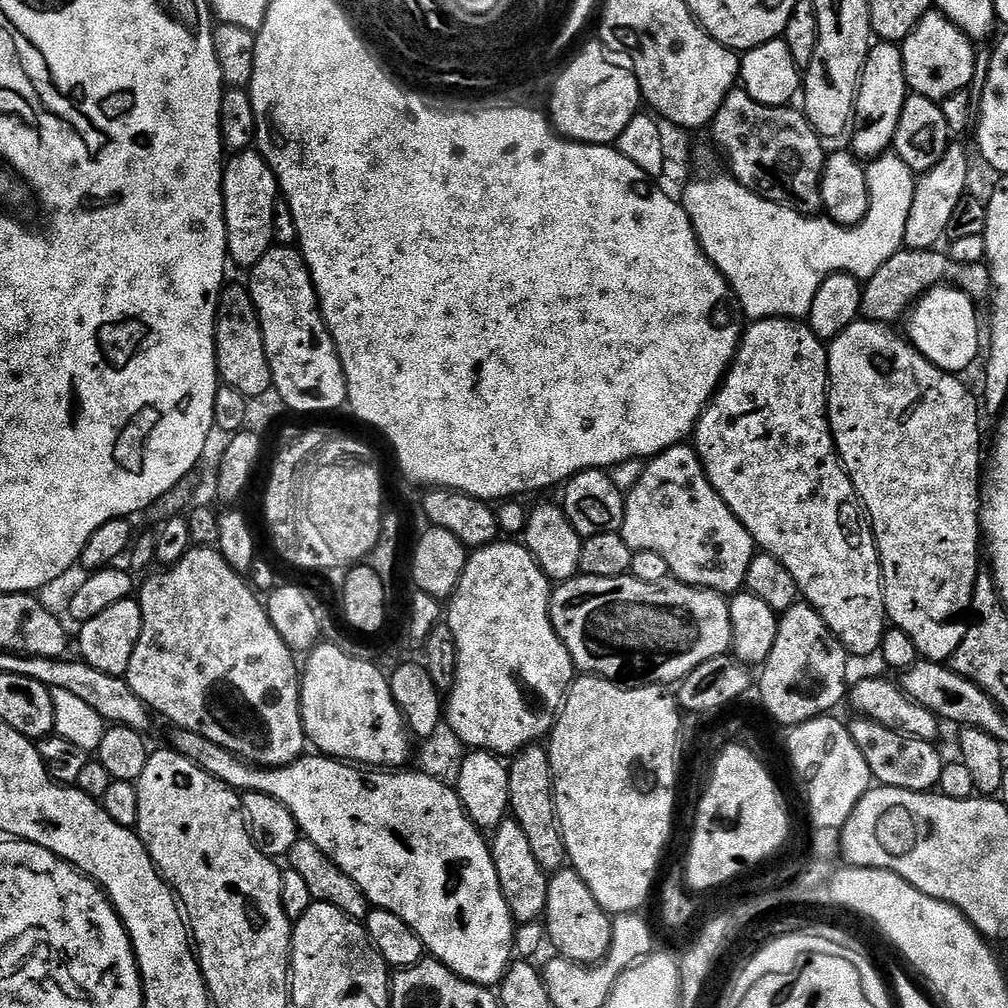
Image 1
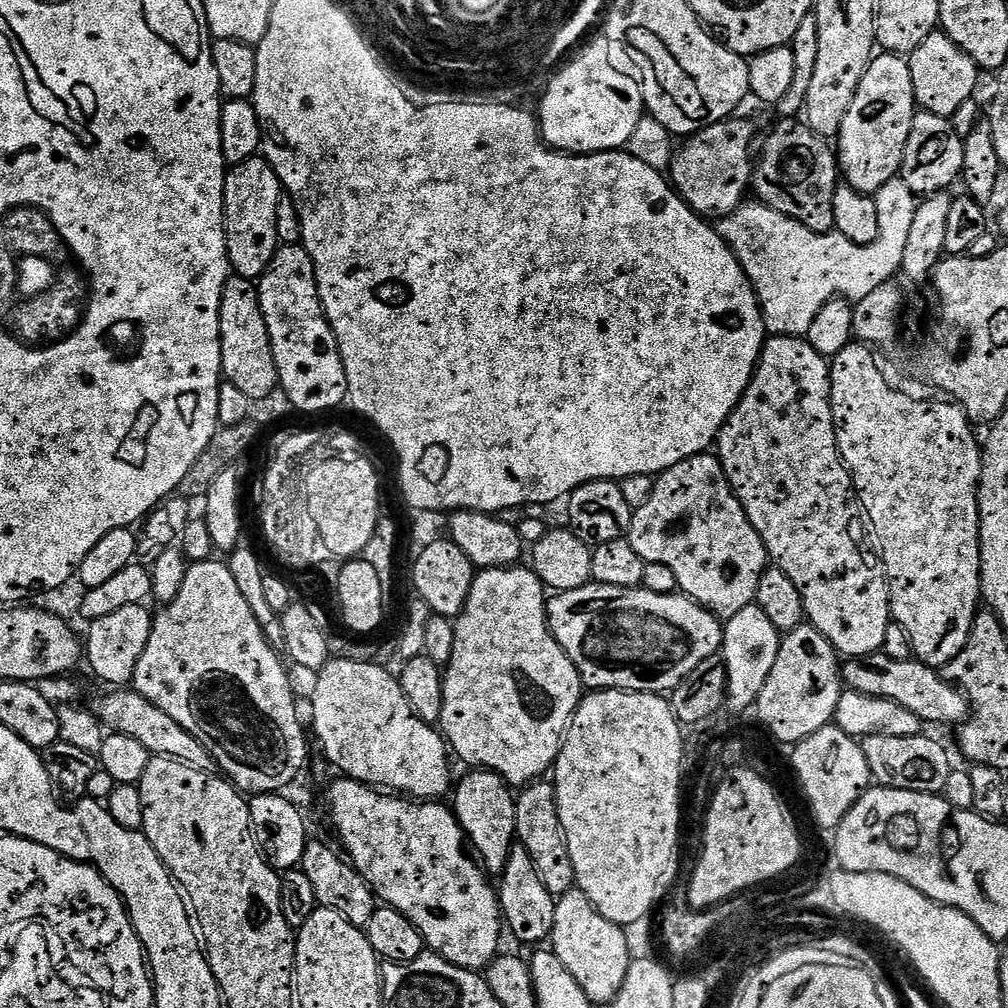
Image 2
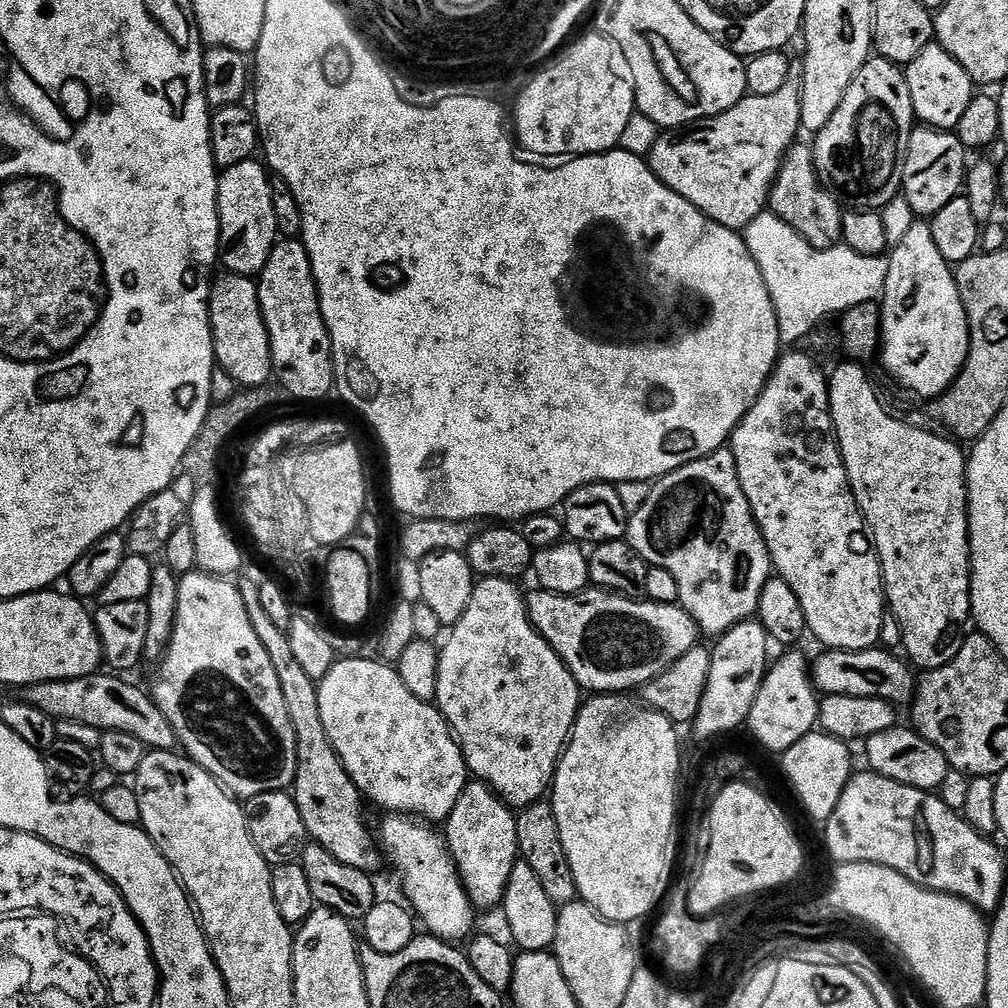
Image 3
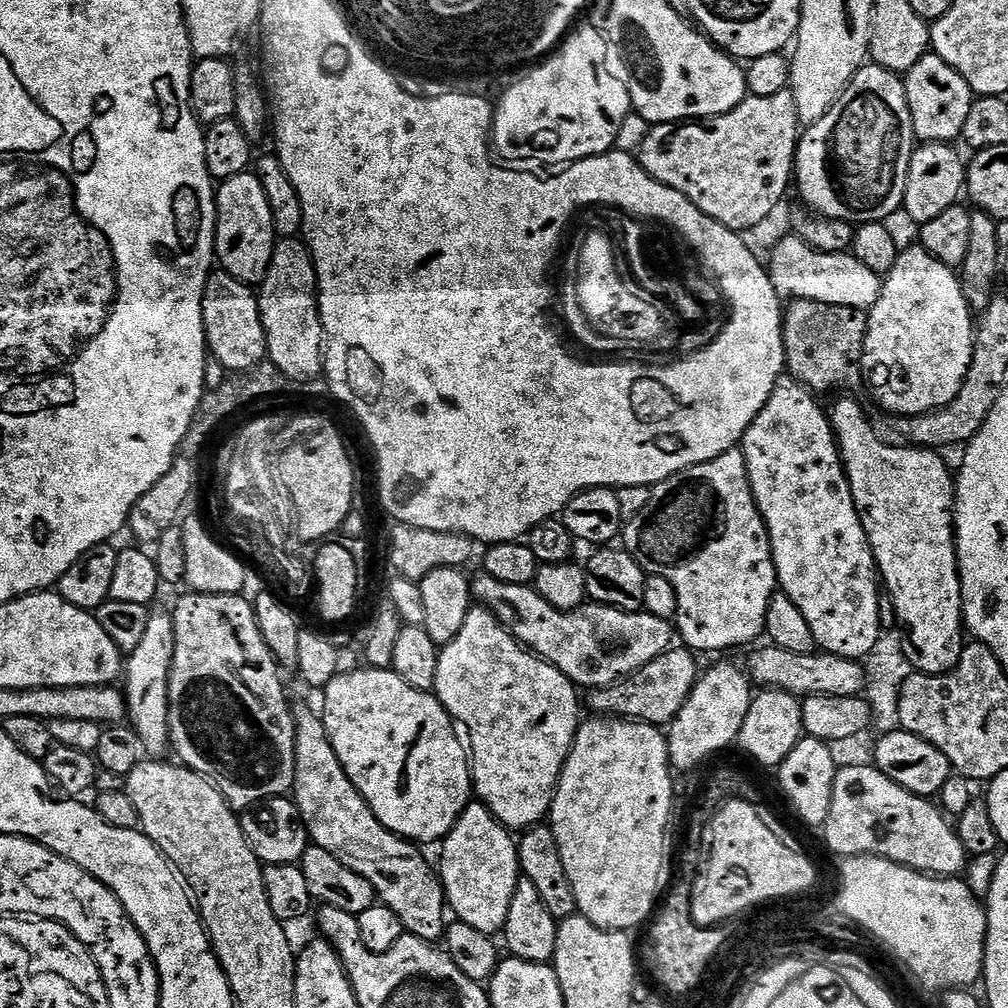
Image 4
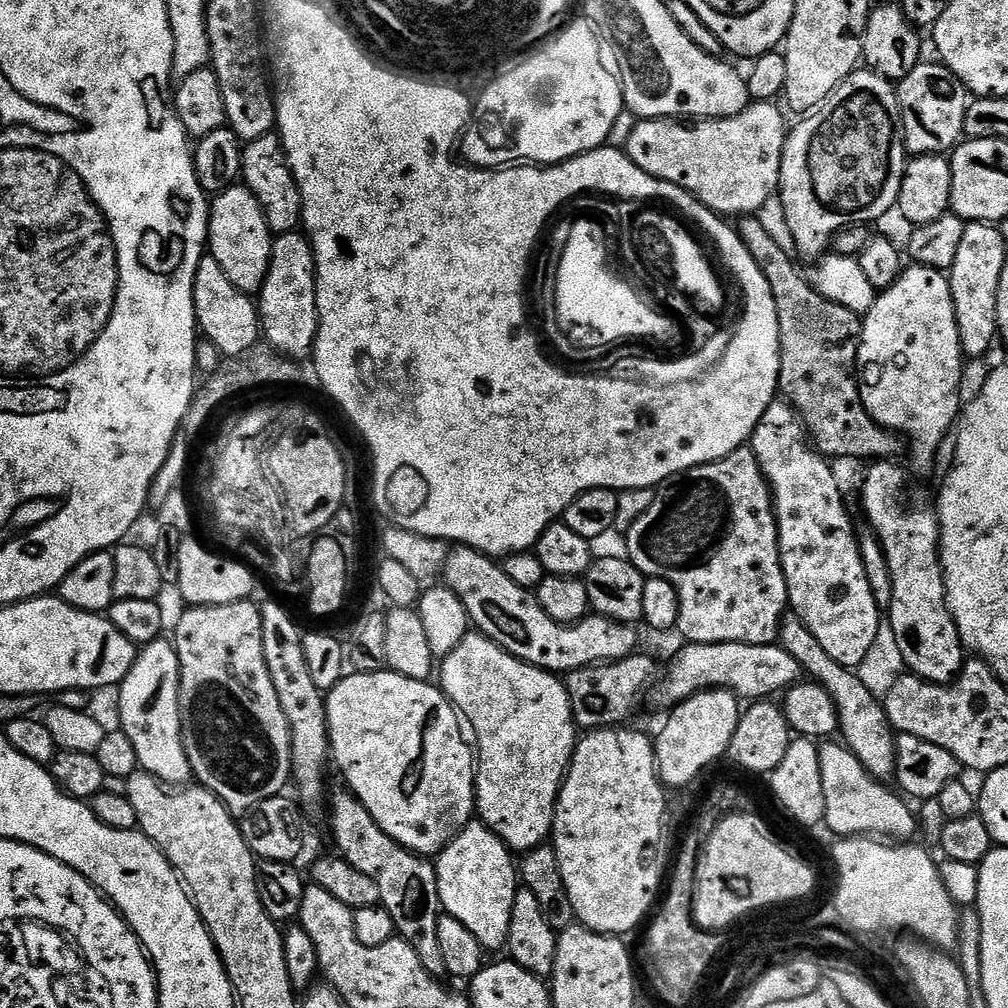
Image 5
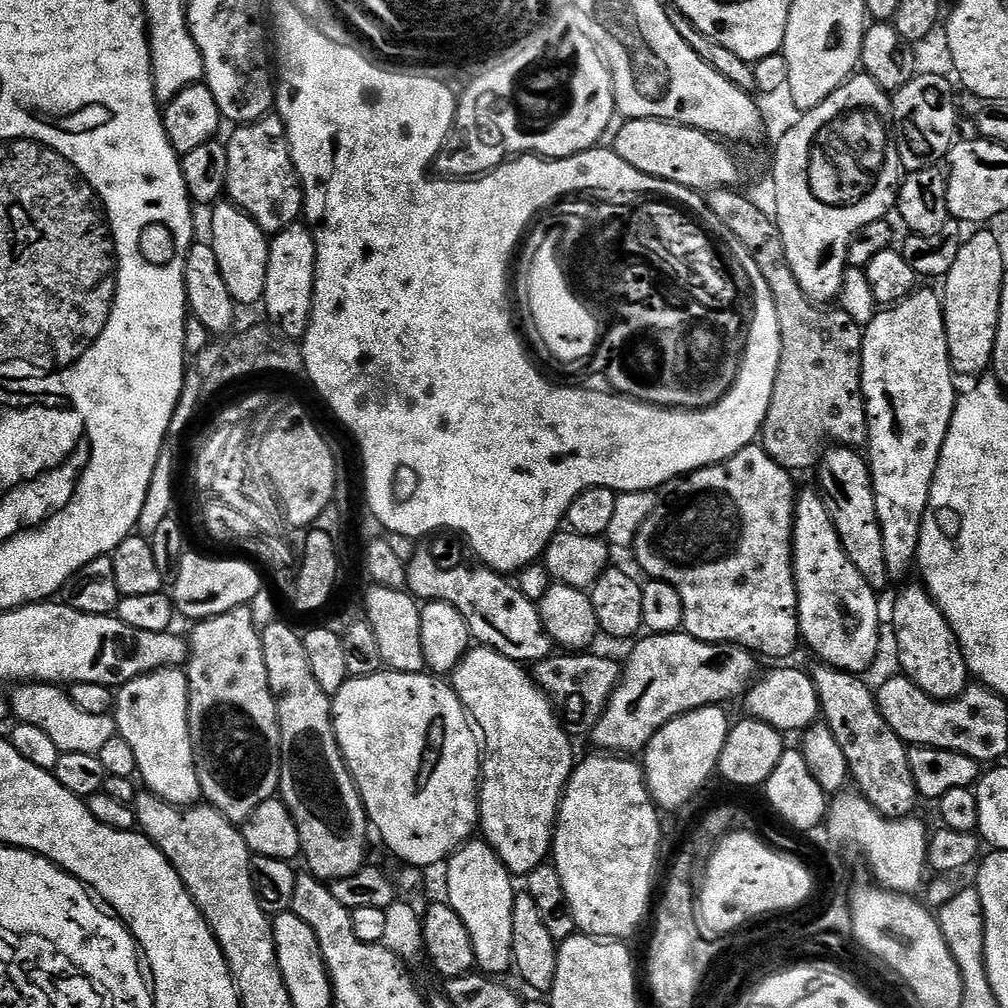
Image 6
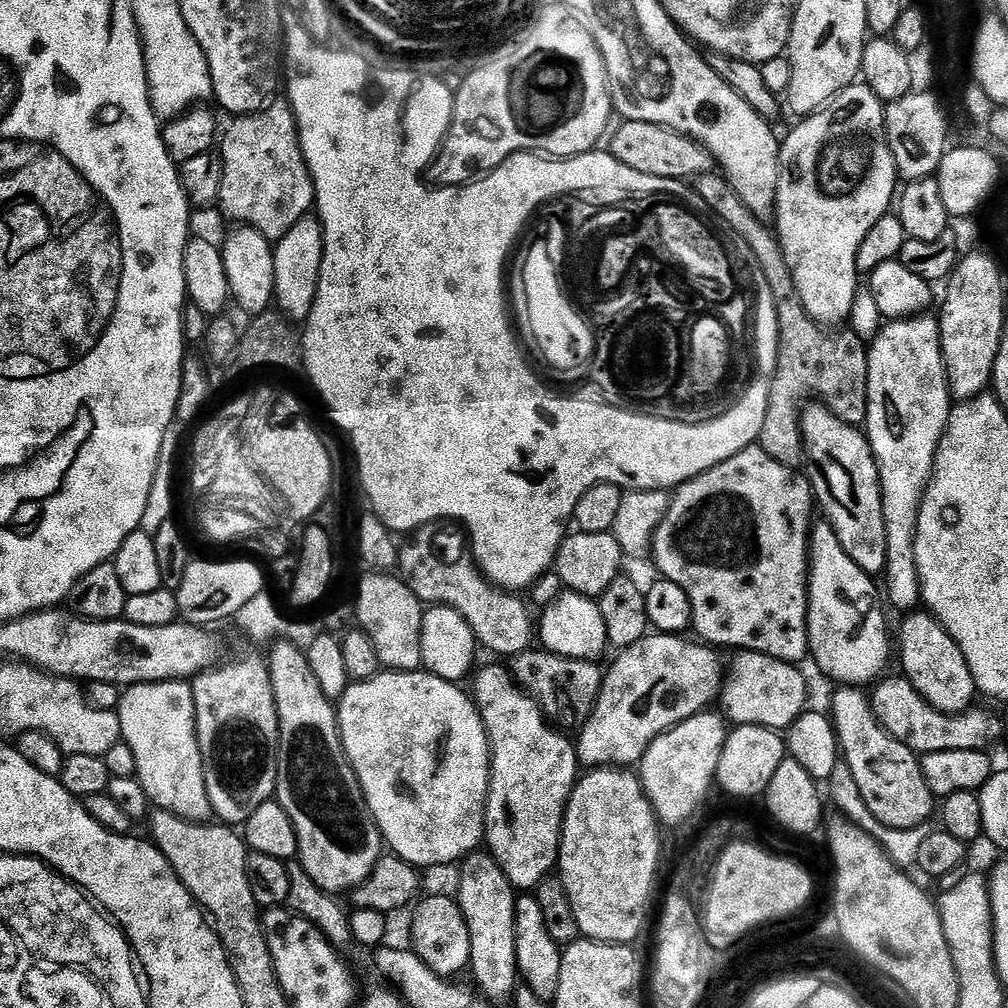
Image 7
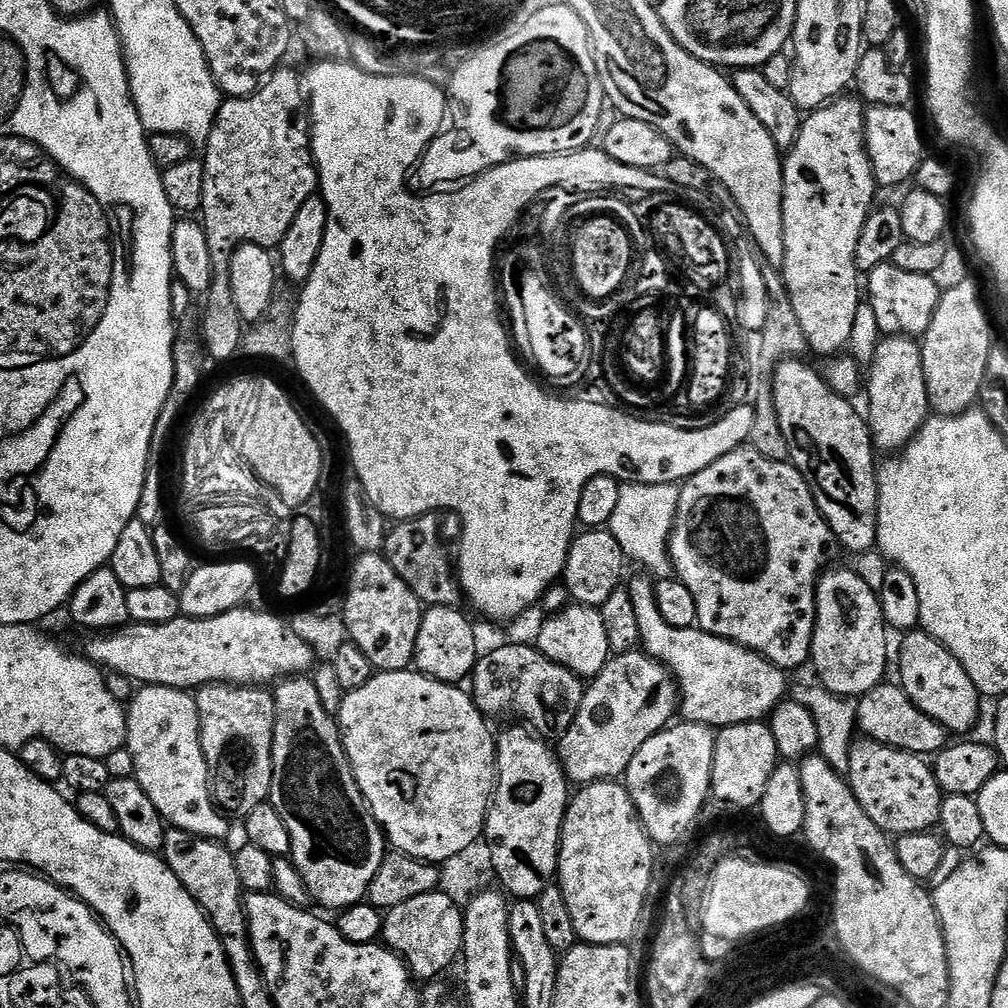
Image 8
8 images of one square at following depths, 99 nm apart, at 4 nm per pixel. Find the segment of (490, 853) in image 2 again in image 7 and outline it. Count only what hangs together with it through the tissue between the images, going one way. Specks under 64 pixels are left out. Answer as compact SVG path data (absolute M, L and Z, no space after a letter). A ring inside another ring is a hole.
M477 850L463 861L460 873L462 886L458 886L455 901L459 904L462 914L466 918L466 926L470 930L470 973L476 979L480 992L488 1000L500 1004L513 999L513 992L518 983L518 969L516 967L516 901L517 889L506 878L506 874L498 866L498 862L484 850Z

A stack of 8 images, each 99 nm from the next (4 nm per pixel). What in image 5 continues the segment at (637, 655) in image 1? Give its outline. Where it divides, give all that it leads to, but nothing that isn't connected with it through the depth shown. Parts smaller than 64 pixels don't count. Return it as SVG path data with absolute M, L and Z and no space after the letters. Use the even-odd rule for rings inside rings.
M456 546L448 553L442 573L443 587L454 590L466 606L466 614L475 631L489 636L512 656L553 674L567 674L592 664L622 660L637 651L640 636L630 624L619 624L604 616L589 614L577 624L559 624L542 610L529 589L506 578L503 567L493 557L474 548Z

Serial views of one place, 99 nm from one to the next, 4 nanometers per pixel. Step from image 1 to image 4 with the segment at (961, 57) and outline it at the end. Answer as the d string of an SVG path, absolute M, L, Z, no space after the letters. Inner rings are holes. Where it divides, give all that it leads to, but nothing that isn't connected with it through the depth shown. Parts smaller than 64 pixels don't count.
M935 54L923 56L906 73L904 89L908 95L912 131L920 142L956 142L960 140L962 126L970 116L974 93L966 78L958 74Z

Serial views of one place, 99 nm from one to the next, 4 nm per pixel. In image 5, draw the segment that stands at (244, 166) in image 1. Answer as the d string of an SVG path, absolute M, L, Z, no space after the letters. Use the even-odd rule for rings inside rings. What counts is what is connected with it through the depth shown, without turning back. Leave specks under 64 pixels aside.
M233 186L219 193L211 201L208 214L208 248L210 254L222 266L226 278L249 294L259 293L266 282L266 274L272 257L274 233L269 228L258 198L249 188Z

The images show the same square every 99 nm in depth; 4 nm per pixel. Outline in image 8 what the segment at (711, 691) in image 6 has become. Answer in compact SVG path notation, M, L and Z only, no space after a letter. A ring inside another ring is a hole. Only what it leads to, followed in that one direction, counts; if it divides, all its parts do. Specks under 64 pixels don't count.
M647 651L613 655L608 665L591 677L584 690L582 706L578 706L574 722L570 722L570 730L558 741L564 775L576 786L612 782L623 777L644 743L673 723L679 706L680 690L675 678L665 665L650 659Z

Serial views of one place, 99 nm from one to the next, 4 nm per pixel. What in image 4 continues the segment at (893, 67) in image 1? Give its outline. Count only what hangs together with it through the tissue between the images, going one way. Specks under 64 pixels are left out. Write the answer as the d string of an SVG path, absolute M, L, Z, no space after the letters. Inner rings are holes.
M873 62L865 63L854 74L851 82L845 86L844 92L830 106L830 110L818 122L807 125L803 129L796 145L796 163L794 165L794 184L800 187L800 196L805 200L807 207L815 212L817 216L822 216L826 220L844 220L853 226L871 224L873 222L884 222L895 212L901 211L904 202L904 191L906 190L906 174L910 166L910 158L914 151L914 133L912 131L912 119L910 118L910 106L908 105L908 95L904 89L904 80L897 73Z

